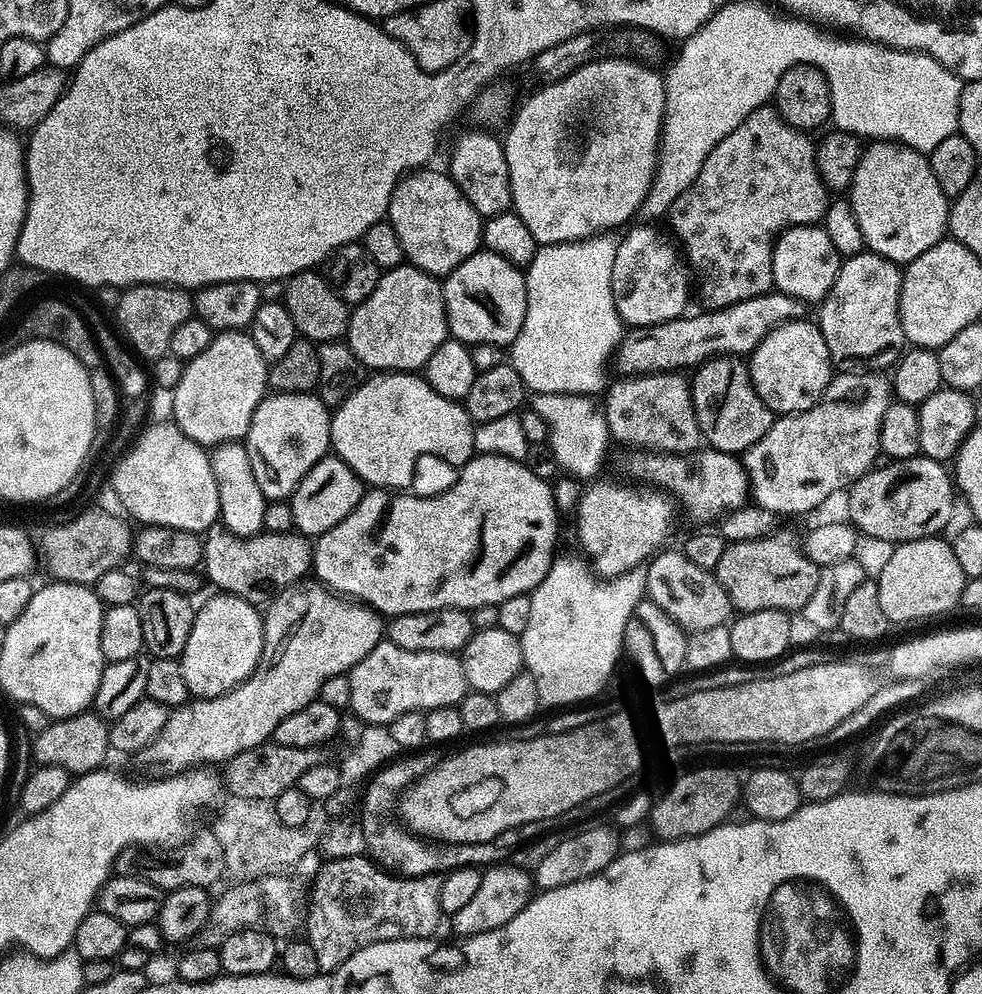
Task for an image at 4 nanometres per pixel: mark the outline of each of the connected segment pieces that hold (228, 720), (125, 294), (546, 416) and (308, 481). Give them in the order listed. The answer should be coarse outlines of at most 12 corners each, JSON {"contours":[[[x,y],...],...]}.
{"contours":[[[312,578],[263,613],[256,669],[169,711],[152,771],[220,766],[271,741],[386,632]],[[189,289],[121,291],[115,327],[141,361],[168,355],[193,319]],[[542,394],[531,411],[548,427],[556,467],[601,475],[610,437],[596,396]],[[329,454],[298,482],[295,531],[315,538],[358,506],[364,481]]]}

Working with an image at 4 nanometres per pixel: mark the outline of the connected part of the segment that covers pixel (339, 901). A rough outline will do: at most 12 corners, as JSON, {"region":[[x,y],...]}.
{"region":[[321,863],[306,939],[321,973],[442,921],[439,875]]}

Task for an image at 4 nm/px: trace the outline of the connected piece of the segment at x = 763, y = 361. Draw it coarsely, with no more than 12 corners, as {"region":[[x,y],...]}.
{"region":[[791,320],[750,354],[774,414],[810,410],[834,375],[819,323]]}

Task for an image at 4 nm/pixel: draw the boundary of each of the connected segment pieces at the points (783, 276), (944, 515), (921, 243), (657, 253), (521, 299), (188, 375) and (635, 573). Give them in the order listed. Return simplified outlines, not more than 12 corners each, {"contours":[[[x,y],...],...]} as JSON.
{"contours":[[[799,224],[772,247],[775,291],[816,306],[841,263],[822,226]],[[923,454],[847,489],[852,527],[892,546],[940,536],[956,500]],[[869,143],[846,198],[865,249],[907,266],[945,239],[928,156]],[[656,226],[629,227],[614,306],[629,329],[685,315],[690,269]],[[476,252],[443,277],[451,339],[511,346],[525,273]],[[216,332],[170,392],[171,419],[211,450],[243,441],[270,364]],[[553,559],[518,637],[539,703],[591,701],[646,596]]]}

